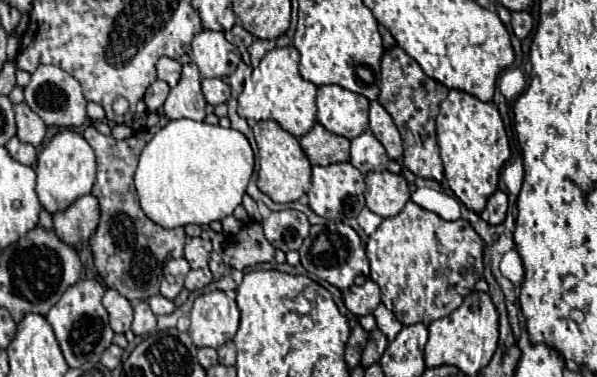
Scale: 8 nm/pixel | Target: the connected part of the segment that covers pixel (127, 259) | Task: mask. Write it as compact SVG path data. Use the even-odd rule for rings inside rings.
M161 116L161 122L153 128L141 130L125 140L115 140L113 136L105 136L97 132L95 126L89 126L83 132L83 138L95 150L97 156L97 182L93 184L95 198L101 206L101 222L97 232L91 236L91 252L95 258L95 268L103 278L107 288L117 290L129 302L137 302L149 296L159 294L159 280L165 260L171 256L171 242L177 242L177 248L183 250L185 246L185 230L173 228L165 230L159 224L151 222L139 206L137 192L133 186L133 174L137 168L137 158L145 144L167 124L167 118ZM181 244L181 246L179 246Z

